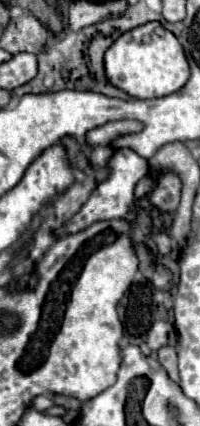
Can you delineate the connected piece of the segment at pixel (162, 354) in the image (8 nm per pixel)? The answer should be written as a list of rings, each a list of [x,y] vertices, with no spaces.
[[[161,347],[157,351],[157,359],[159,359],[161,367],[165,367],[169,379],[177,383],[179,375],[177,375],[177,353],[175,353],[175,347]]]

